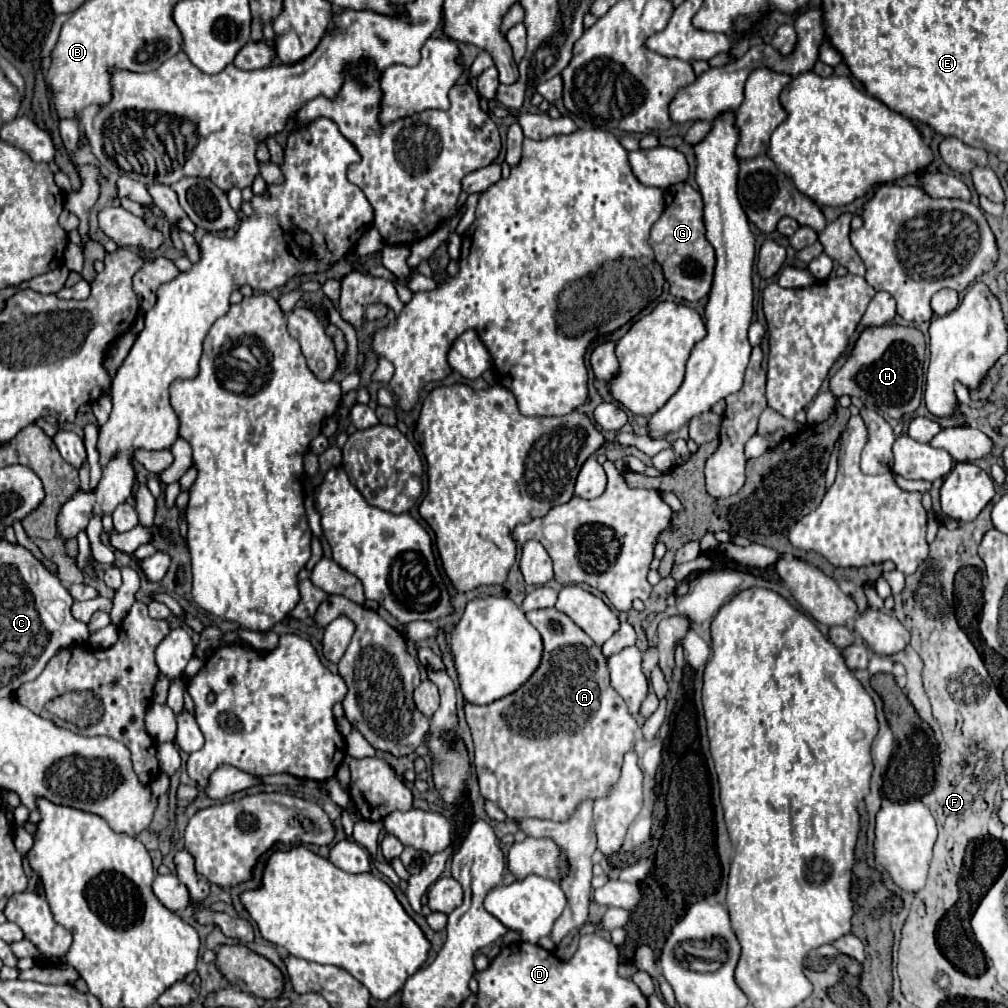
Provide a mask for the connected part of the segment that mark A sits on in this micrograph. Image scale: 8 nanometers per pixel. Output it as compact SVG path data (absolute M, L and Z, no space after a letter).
M556 608L532 610L526 612L526 618L538 628L544 640L540 668L520 690L506 698L486 706L466 704L466 720L476 748L476 774L480 794L498 804L510 820L566 820L580 800L596 800L604 796L608 788L612 788L616 776L620 776L624 752L634 746L638 724L628 712L622 696L610 684L602 650L582 628L578 628L564 612Z

